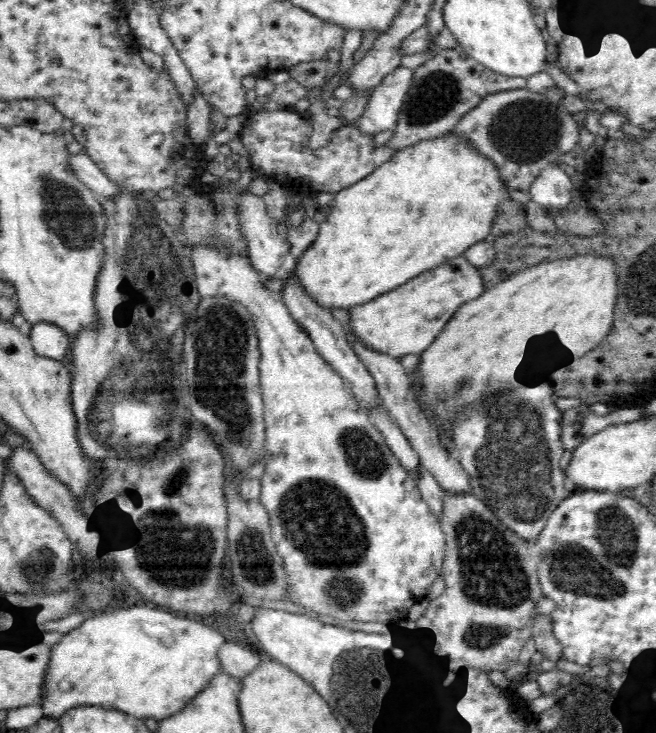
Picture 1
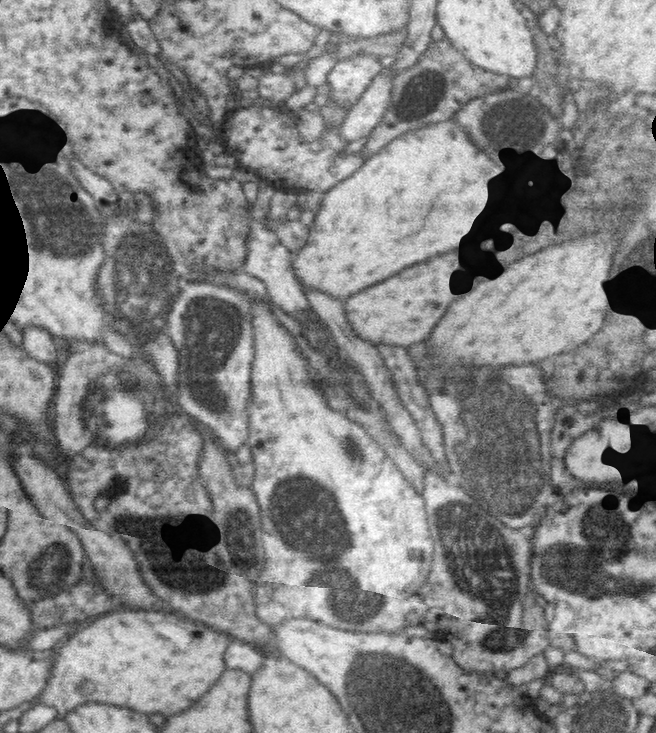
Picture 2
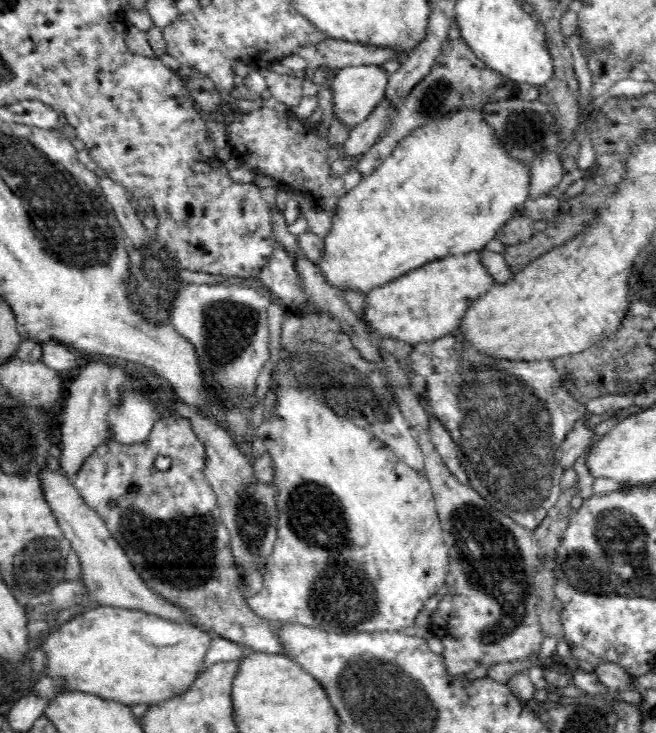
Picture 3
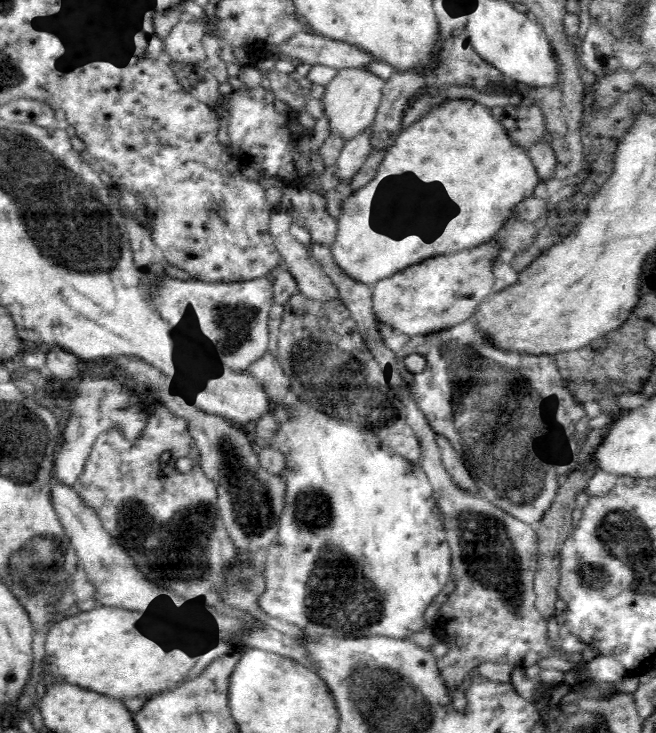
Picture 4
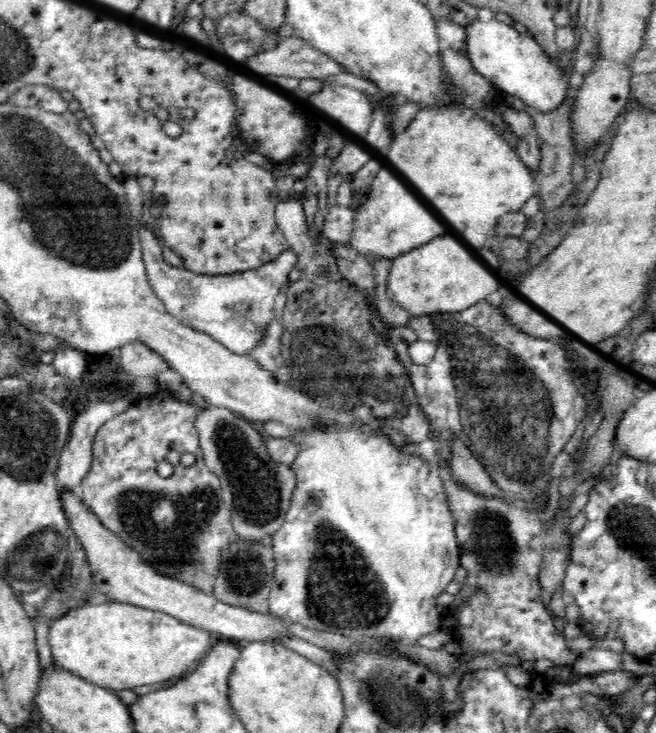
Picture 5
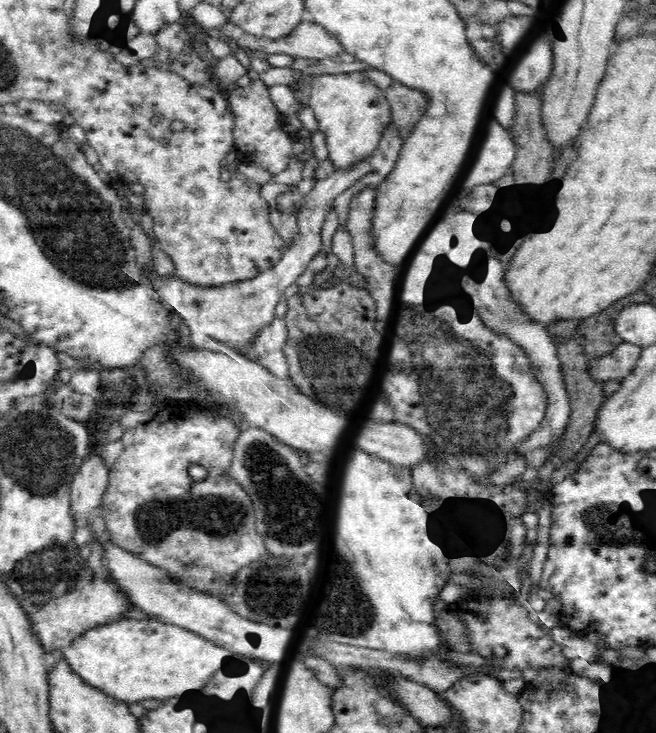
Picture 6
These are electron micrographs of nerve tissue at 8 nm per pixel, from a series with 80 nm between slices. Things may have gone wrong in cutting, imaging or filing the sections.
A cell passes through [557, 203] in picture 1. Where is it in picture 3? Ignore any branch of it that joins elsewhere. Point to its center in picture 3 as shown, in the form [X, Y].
[547, 171]

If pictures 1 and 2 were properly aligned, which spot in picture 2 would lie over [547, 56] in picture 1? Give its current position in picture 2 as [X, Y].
[535, 53]

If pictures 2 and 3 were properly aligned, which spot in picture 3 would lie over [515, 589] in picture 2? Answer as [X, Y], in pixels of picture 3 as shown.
[527, 592]

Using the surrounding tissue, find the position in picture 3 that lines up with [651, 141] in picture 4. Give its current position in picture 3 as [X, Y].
[651, 141]

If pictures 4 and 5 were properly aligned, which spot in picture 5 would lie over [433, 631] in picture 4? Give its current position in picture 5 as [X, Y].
[437, 624]

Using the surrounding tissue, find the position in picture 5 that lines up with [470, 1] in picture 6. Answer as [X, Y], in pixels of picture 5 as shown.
[451, 11]

